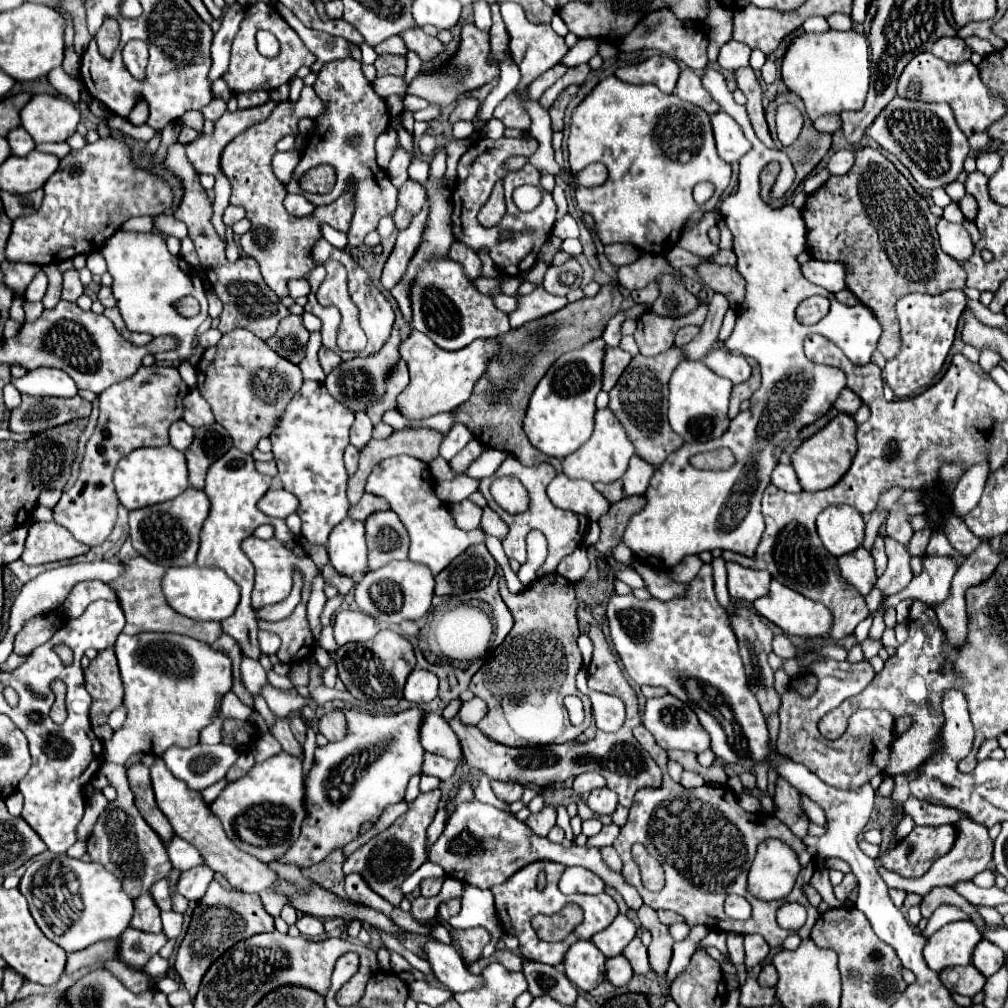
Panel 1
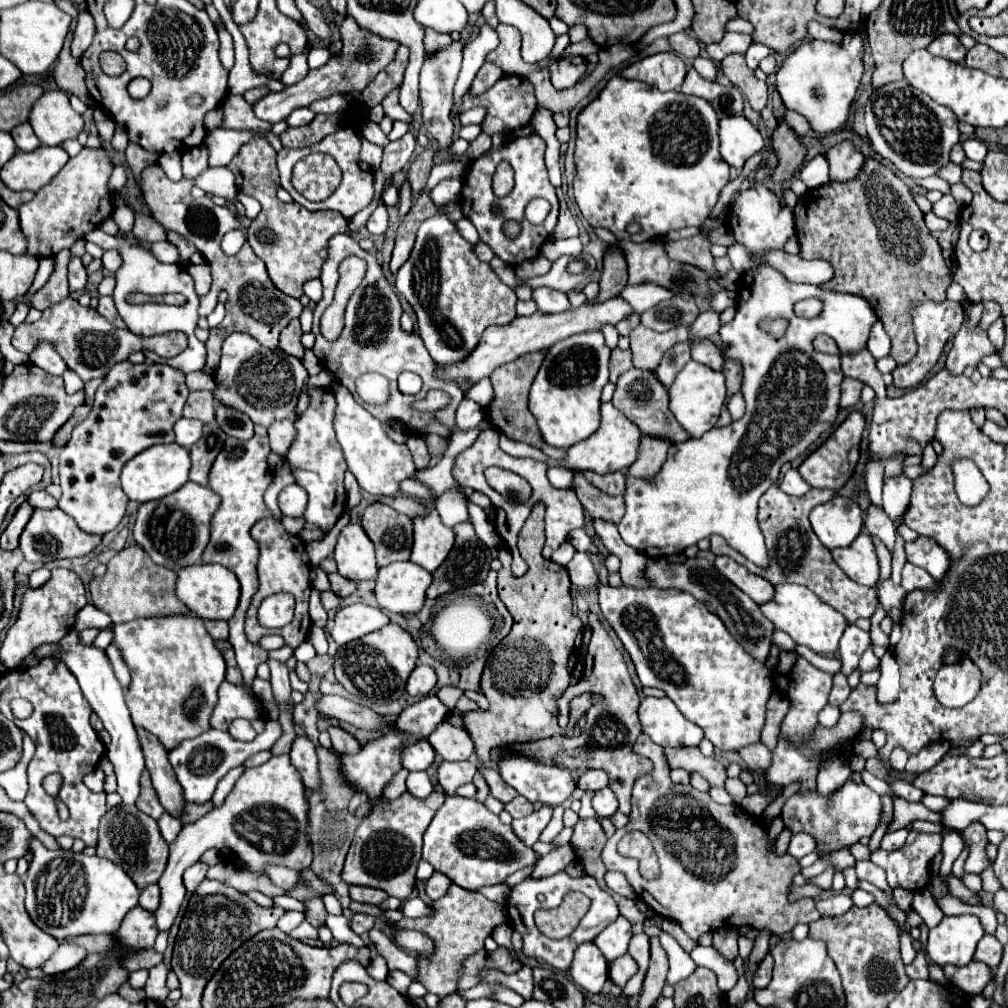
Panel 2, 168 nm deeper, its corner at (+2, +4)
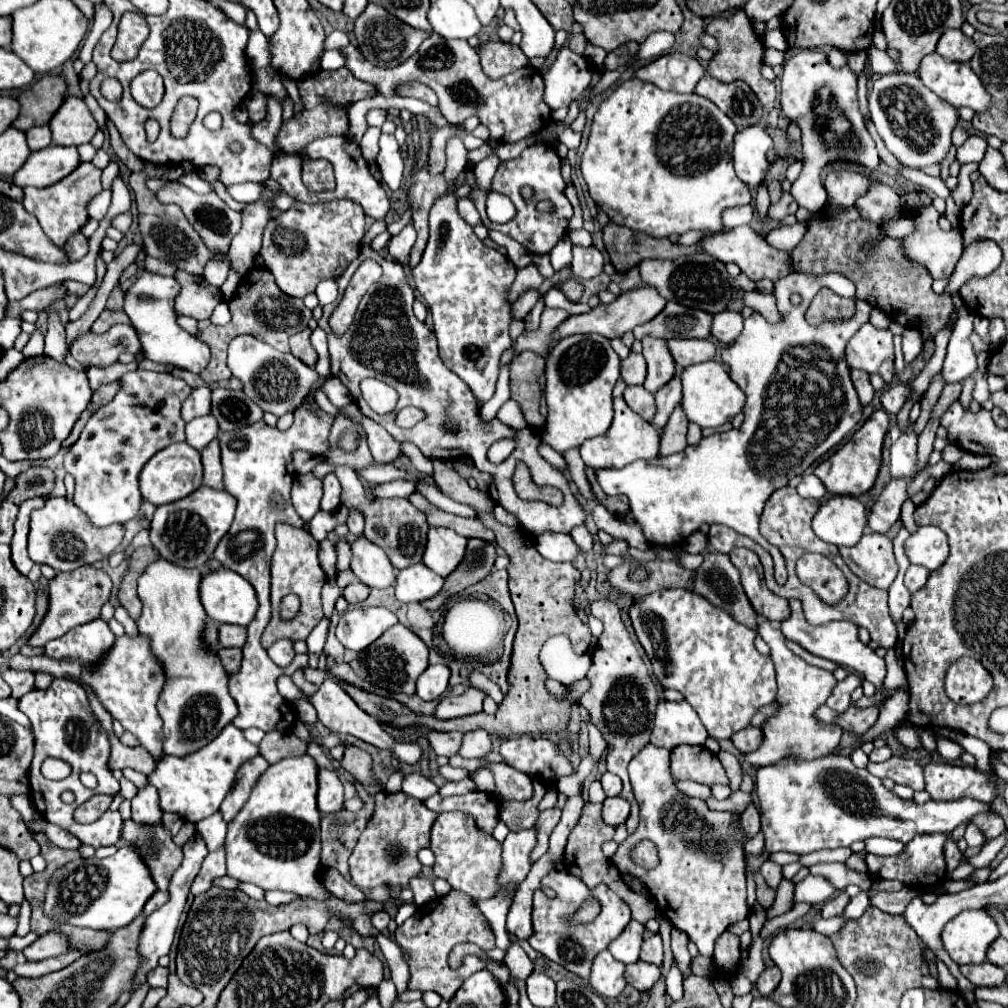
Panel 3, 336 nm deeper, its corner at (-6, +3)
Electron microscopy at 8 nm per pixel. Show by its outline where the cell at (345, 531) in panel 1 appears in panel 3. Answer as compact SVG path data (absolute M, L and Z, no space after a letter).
M358 536L352 542L352 562L350 570L356 578L370 588L388 588L394 584L396 570L388 556L368 538Z

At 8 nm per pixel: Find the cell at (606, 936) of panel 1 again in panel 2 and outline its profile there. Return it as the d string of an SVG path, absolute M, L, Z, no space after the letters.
M622 915L610 923L596 939L594 943L600 947L602 955L608 961L614 961L618 957L622 957L628 951L628 941L632 937L632 925L628 919L624 919Z

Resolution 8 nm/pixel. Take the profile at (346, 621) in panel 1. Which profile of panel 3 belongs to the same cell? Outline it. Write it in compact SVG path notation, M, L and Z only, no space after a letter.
M354 608L342 614L336 636L348 650L364 650L398 622L396 614L386 608Z

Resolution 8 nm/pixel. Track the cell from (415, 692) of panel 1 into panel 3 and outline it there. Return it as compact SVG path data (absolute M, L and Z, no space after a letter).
M444 664L428 666L416 682L416 694L422 700L436 700L444 694L444 690L448 686L448 678L450 678L448 666L444 666Z

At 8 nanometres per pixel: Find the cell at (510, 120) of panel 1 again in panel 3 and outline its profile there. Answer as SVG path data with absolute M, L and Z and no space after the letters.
M430 34L410 60L392 70L370 64L354 46L340 48L340 52L346 60L346 68L356 78L376 84L380 94L394 96L396 84L412 80L428 84L434 92L438 92L440 110L448 122L462 124L466 118L478 114L480 122L490 130L490 138L496 142L516 142L520 138L528 138L550 122L550 108L542 102L540 74L536 68L526 66L498 80L490 80L480 68L476 50L466 40L448 40L438 34Z

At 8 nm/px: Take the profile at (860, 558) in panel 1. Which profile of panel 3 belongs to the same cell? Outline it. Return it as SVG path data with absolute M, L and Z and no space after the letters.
M864 534L852 548L840 548L840 556L852 572L870 586L888 588L896 578L896 560L892 542L884 534Z

